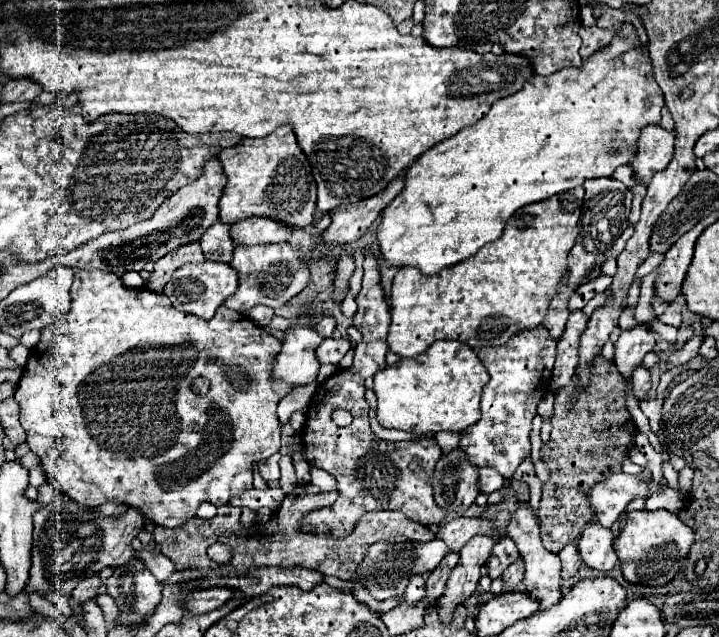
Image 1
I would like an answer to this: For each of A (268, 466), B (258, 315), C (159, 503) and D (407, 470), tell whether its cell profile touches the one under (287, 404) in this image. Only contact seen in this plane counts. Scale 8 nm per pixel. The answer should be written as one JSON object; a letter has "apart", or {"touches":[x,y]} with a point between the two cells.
{"A":"apart","B":"apart","C":{"touches":[277,407]},"D":{"touches":[312,396]}}

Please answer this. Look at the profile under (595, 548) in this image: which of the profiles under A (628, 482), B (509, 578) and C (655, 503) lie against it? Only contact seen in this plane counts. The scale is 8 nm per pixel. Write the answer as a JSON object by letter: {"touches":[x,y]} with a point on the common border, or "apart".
{"A":{"touches":[604,526]},"B":"apart","C":"apart"}

